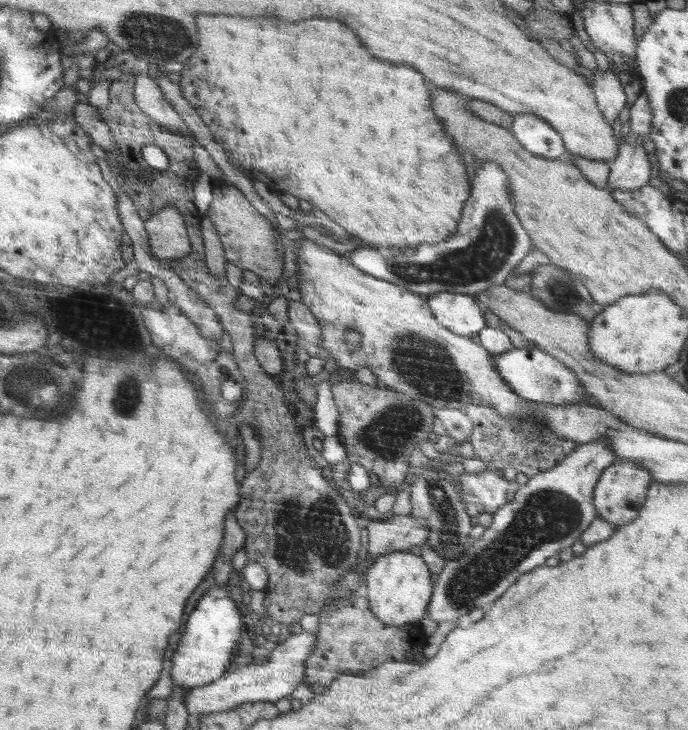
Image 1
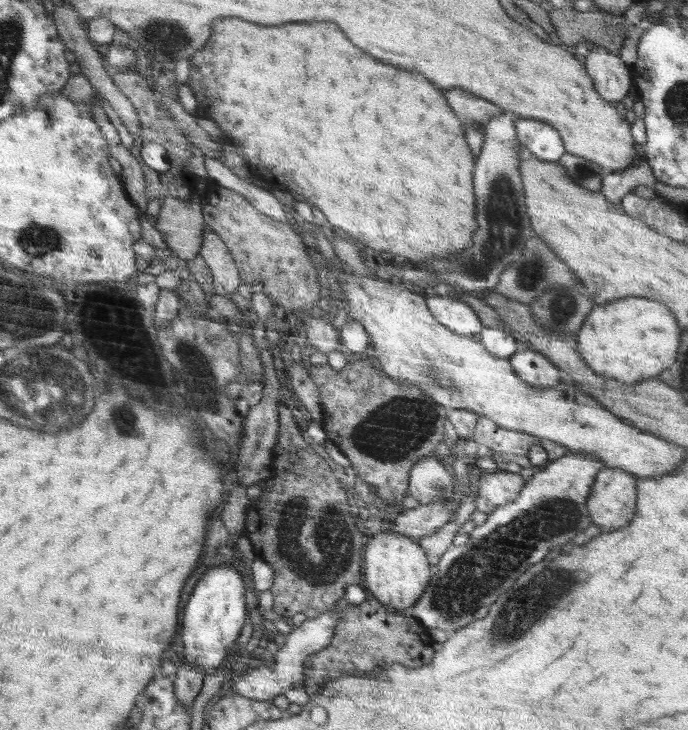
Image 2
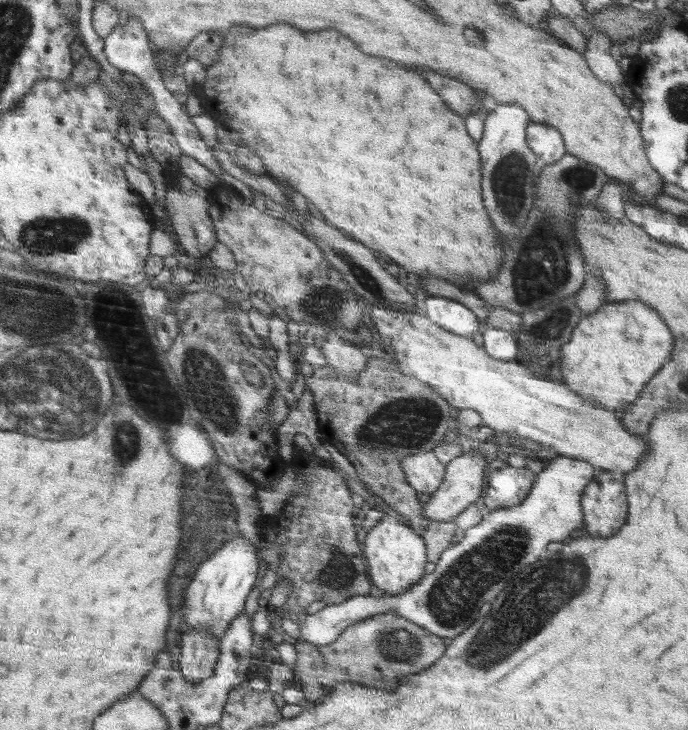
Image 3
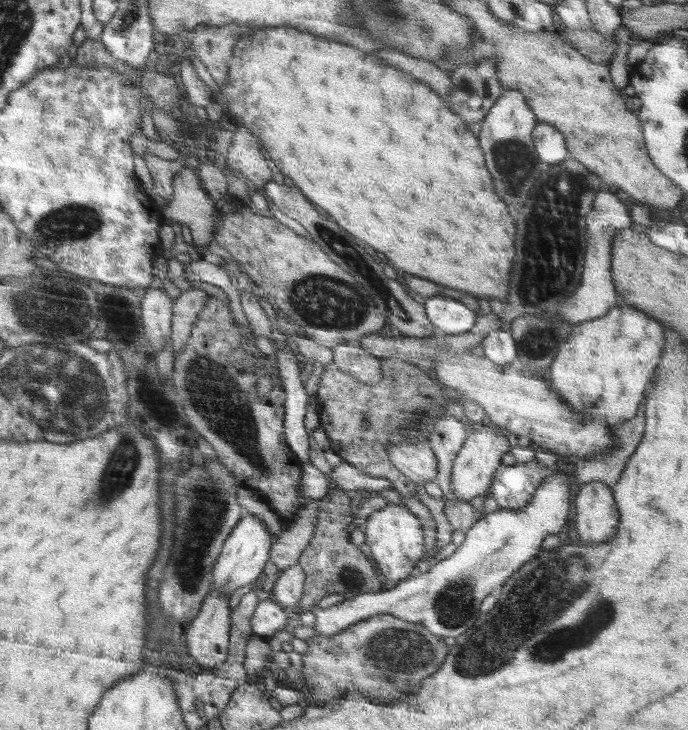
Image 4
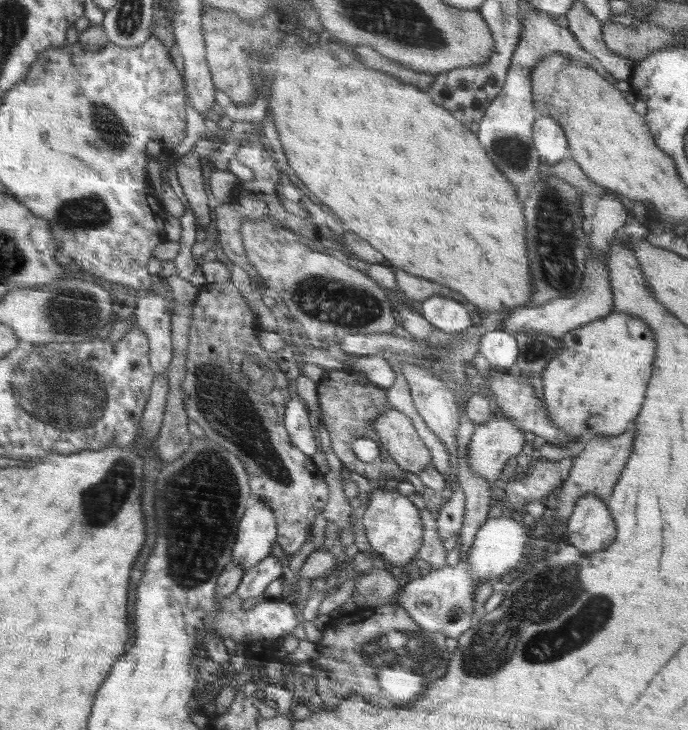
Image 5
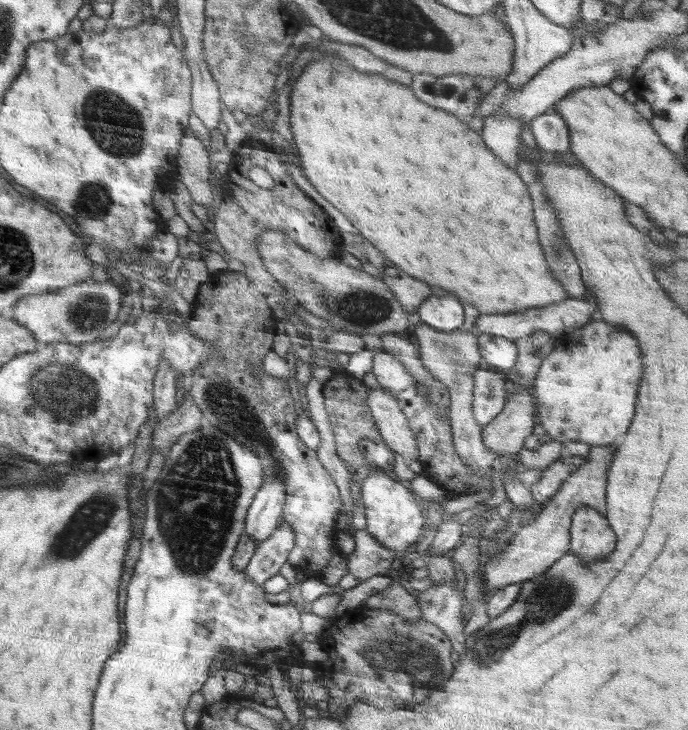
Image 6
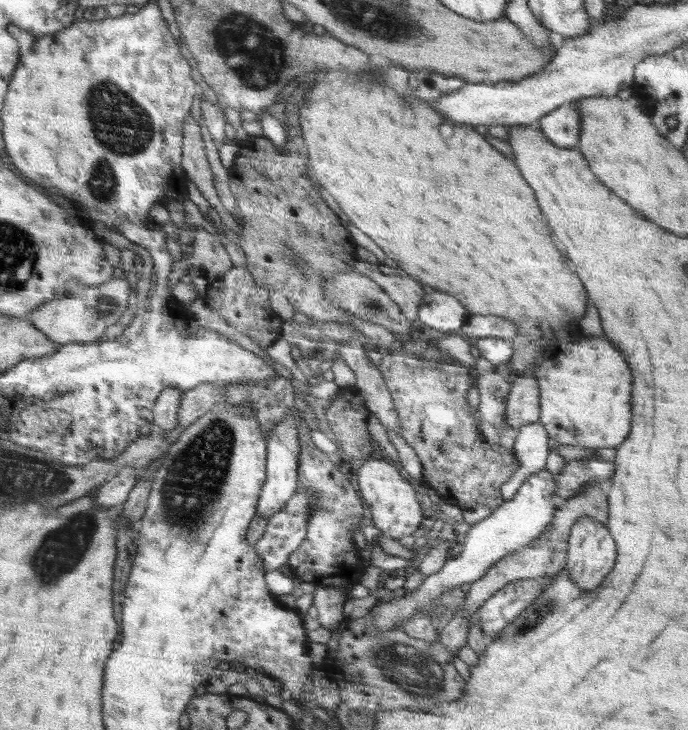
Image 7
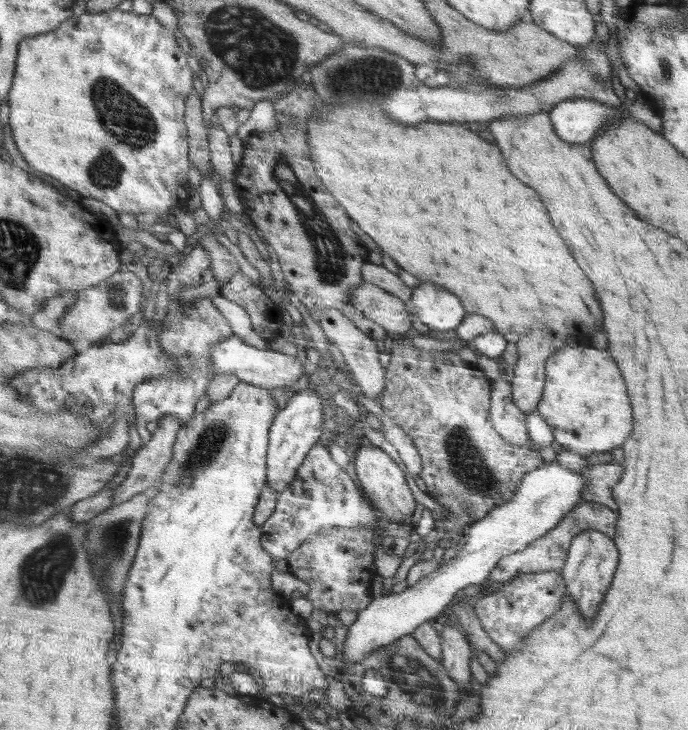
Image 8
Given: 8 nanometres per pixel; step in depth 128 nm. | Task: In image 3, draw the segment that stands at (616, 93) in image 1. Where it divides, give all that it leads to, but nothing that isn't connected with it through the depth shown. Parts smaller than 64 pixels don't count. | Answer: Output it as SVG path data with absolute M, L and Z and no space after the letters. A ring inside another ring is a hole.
M602 31L594 33L586 46L586 60L592 73L605 84L621 84L622 80L630 81L628 72L620 68L619 62L610 54L612 40Z

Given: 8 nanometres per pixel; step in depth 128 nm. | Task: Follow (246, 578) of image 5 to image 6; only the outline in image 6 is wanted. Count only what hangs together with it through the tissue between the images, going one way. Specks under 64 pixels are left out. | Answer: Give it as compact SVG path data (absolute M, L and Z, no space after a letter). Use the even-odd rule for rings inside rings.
M284 519L278 523L274 534L265 542L258 543L254 555L246 565L245 573L259 585L263 585L288 563L289 552L296 543L296 532Z

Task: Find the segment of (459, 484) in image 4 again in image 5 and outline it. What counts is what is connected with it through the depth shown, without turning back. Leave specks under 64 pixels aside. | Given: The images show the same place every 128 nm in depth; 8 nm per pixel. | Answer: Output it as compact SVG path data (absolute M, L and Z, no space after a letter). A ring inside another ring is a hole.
M504 416L493 417L487 423L479 425L468 448L470 469L488 479L489 484L497 482L500 475L510 469L514 458L523 452L522 448L526 442L525 432L525 429L519 428Z

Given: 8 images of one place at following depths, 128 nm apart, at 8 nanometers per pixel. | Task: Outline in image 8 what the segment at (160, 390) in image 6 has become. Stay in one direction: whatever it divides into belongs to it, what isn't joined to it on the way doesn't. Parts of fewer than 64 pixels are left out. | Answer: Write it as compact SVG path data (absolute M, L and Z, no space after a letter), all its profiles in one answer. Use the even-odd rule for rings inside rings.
M166 416L157 423L158 428L151 435L151 440L135 452L126 478L113 490L112 507L136 494L152 491L158 485L165 465L172 461L173 445L182 424L176 416Z

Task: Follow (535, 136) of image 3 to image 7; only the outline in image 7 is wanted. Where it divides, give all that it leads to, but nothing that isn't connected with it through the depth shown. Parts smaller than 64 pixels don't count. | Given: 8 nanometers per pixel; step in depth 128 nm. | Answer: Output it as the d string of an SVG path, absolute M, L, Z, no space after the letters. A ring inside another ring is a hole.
M566 103L537 122L547 137L560 148L576 148L581 138L581 111L576 103Z

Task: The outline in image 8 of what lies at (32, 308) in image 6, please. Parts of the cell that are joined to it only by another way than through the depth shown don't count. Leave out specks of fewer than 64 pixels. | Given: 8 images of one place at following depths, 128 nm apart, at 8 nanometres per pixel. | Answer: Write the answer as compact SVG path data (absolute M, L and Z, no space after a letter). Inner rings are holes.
M118 271L104 282L94 285L87 291L81 291L80 300L62 318L62 329L66 331L63 338L76 345L100 343L100 338L108 337L112 330L128 322L132 314L136 314L142 308L146 298L142 283L133 272Z

